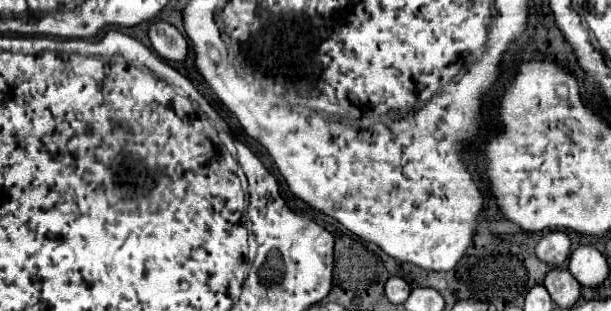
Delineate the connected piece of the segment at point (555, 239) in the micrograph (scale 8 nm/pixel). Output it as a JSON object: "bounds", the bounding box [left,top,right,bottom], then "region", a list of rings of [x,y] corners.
{"bounds":[535,230,571,266],"region":[[[555,230],[555,232],[545,234],[539,240],[539,244],[535,248],[535,254],[537,254],[539,260],[543,260],[551,266],[561,266],[569,256],[569,248],[571,248],[569,236],[561,230]]]}

